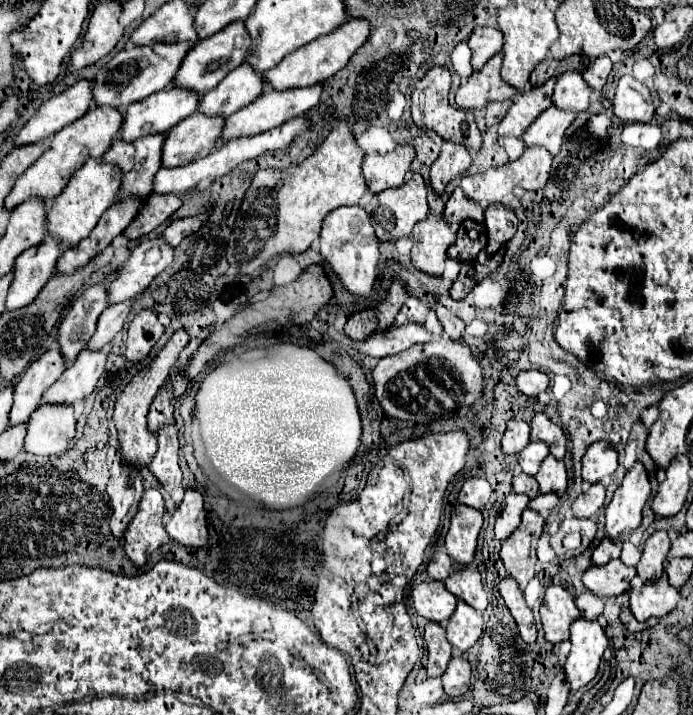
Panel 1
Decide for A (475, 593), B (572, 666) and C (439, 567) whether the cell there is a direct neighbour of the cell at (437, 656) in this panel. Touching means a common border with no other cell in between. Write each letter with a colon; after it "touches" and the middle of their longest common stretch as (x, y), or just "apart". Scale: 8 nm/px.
A: apart
B: apart
C: apart

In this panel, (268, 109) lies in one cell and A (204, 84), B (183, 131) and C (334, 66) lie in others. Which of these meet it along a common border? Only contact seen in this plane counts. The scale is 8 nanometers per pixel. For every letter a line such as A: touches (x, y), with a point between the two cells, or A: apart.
A: apart
B: touches (223, 129)
C: touches (295, 87)

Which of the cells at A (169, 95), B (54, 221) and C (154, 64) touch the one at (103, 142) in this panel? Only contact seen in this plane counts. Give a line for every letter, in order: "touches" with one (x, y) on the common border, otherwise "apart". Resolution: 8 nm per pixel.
A: touches (122, 123)
B: touches (72, 175)
C: touches (109, 106)

